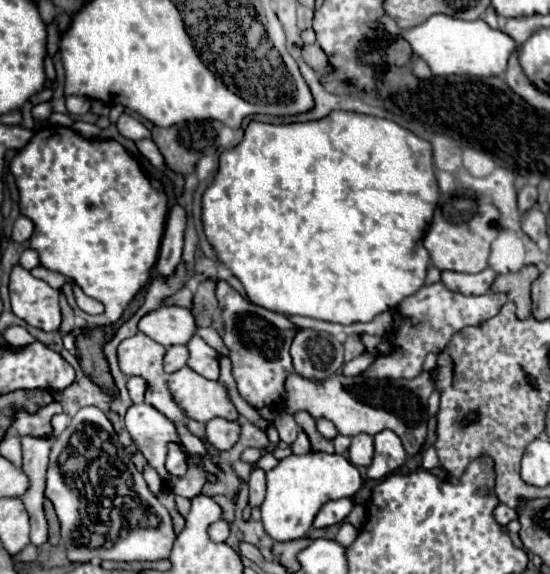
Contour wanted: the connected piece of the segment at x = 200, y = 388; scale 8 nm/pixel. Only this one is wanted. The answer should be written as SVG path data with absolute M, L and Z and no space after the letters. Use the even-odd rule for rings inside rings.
M182 367L168 375L168 389L190 419L200 423L208 423L214 417L238 419L228 389L220 381L210 381L190 367Z

